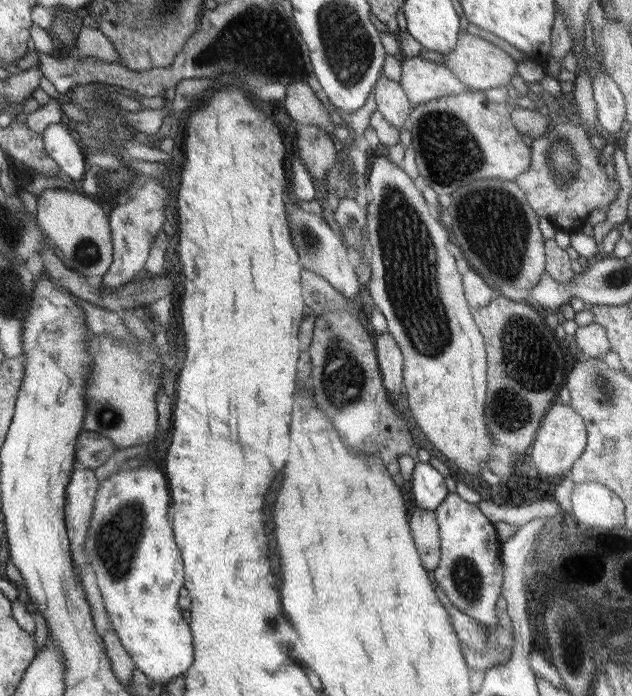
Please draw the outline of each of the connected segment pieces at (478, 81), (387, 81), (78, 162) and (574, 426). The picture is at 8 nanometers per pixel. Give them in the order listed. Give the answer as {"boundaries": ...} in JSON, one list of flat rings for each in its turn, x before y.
{"boundaries":[[[462,32,453,50,444,55,447,66,470,90,486,91,489,88,506,86,517,74,517,62,503,49,483,38]],[[381,74,375,84,374,96,378,112,381,112,392,126,398,130,407,126,409,114,414,105,400,82]],[[62,123,50,124,41,134,45,149,61,168,61,175,66,175,80,183,88,169,85,155,72,134]],[[555,401,542,419,533,443,530,460,533,460,539,473,545,476,560,476,564,472,569,474,573,464,582,456,587,445,586,425,570,405]]]}

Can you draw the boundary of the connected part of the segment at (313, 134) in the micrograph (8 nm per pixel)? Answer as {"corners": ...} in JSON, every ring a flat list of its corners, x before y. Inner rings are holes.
{"corners":[[299,125,297,145,301,161,314,178,314,184,322,184,338,158,332,137,317,126]]}

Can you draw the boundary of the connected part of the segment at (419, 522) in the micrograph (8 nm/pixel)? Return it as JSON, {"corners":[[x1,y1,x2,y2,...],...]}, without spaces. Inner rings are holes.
{"corners":[[416,506,410,514,412,541,427,571,434,570,441,559,439,524,435,511]]}

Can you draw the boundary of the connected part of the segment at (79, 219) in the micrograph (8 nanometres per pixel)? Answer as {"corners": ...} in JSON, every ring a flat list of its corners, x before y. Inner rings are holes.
{"corners":[[52,187,34,197,37,222,43,232,62,251,63,264,89,280,99,280,113,264,113,240,109,217,98,203,81,192]]}

